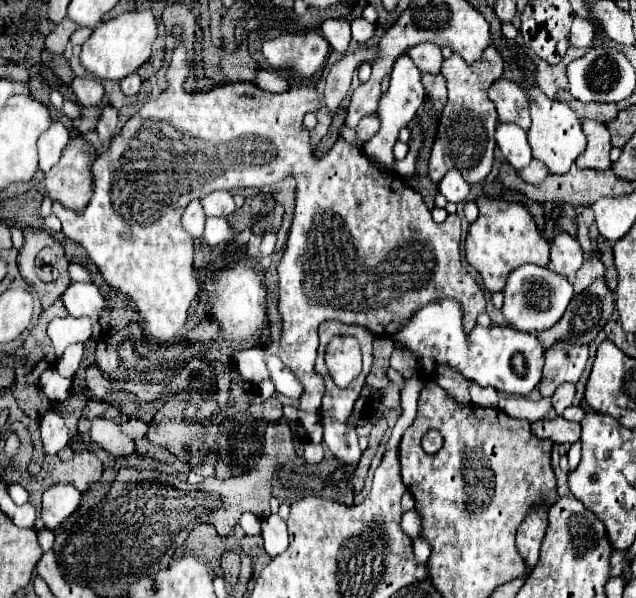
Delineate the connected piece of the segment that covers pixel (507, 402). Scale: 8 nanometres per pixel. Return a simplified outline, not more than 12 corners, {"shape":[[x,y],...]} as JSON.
{"shape":[[516,396],[502,398],[502,408],[512,418],[542,420],[552,408],[550,398],[532,402]]}

